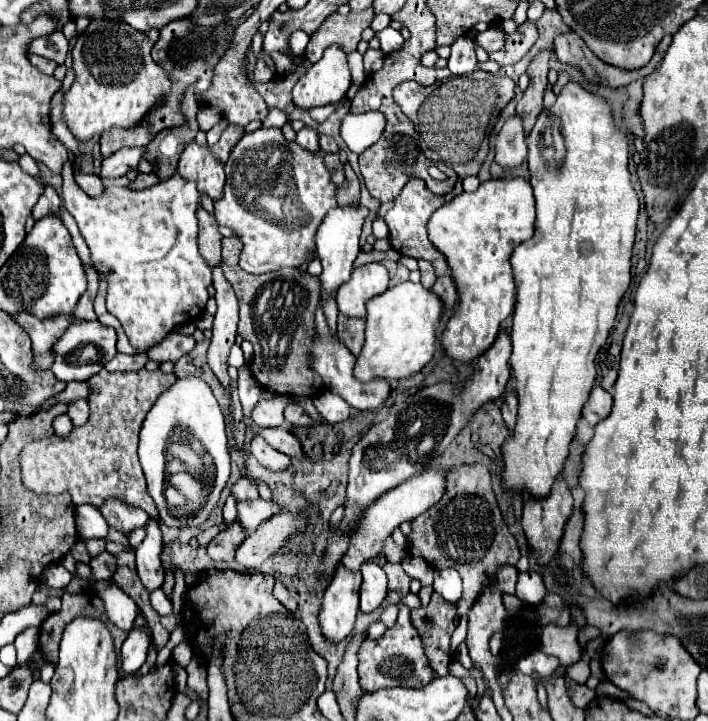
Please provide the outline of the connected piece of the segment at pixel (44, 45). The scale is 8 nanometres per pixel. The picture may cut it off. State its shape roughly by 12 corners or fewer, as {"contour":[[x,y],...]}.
{"contour":[[62,31],[34,39],[28,53],[54,59],[62,65],[68,41]]}

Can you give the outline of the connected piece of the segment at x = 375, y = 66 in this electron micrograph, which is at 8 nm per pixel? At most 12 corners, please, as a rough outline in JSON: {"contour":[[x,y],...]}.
{"contour":[[370,49],[364,53],[364,69],[374,73],[384,63],[380,49]]}

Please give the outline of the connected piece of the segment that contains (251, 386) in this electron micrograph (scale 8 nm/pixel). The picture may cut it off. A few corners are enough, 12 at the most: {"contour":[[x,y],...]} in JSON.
{"contour":[[248,367],[238,370],[237,391],[246,424],[245,443],[254,438],[251,411],[261,385]]}

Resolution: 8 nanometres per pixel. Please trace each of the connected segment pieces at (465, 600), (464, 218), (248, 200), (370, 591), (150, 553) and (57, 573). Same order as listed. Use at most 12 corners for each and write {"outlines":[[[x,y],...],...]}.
{"outlines":[[[482,463],[454,467],[410,553],[464,579],[458,615],[516,565]],[[524,177],[480,183],[428,223],[460,307],[446,355],[480,357],[514,311],[510,253],[534,233]],[[246,133],[214,201],[240,267],[314,261],[336,203],[324,151]],[[360,567],[360,609],[374,611],[386,597],[386,573]],[[150,519],[136,547],[136,569],[146,589],[164,583],[160,521]],[[62,563],[44,569],[44,583],[64,589],[72,573]]]}

